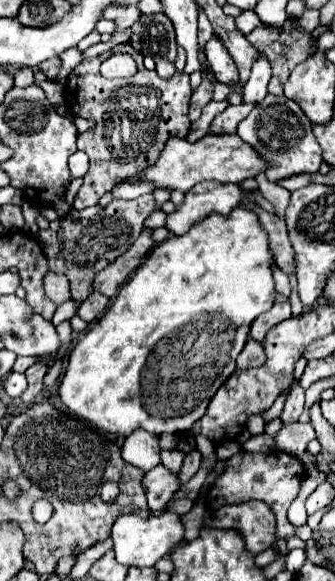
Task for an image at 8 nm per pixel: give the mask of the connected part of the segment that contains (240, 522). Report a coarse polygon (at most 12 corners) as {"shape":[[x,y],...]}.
{"shape":[[265,502],[223,506],[207,524],[239,532],[245,550],[273,544],[275,518]]}

